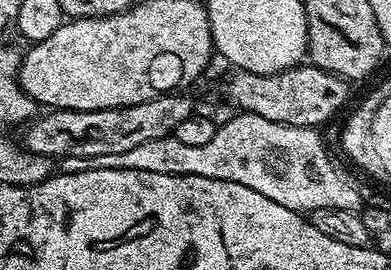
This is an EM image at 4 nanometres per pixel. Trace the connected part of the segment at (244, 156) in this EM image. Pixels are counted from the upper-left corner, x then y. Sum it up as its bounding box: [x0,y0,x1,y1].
[60,112,363,212]

